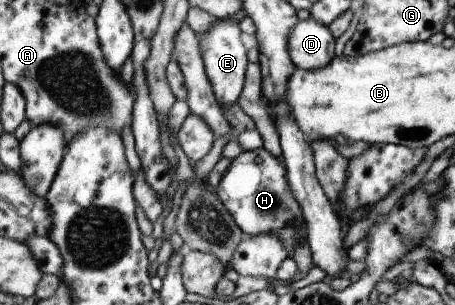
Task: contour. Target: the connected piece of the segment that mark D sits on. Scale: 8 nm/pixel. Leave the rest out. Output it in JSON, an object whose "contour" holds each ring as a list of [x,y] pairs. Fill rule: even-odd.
{"contour":[[[307,18],[299,20],[289,35],[289,53],[293,63],[302,70],[321,69],[333,61],[335,37],[326,25]]]}

